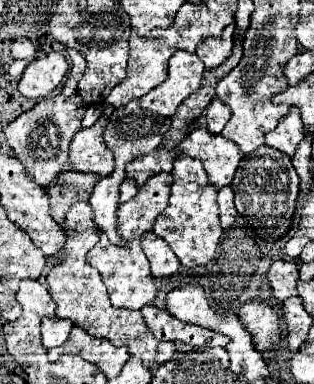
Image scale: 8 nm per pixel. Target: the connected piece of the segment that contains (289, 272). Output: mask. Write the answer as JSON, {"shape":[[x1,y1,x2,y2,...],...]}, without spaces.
{"shape":[[272,261,270,271,266,275,272,295,276,301,284,303,288,297,296,295,296,281,298,281,298,267,294,261]]}

